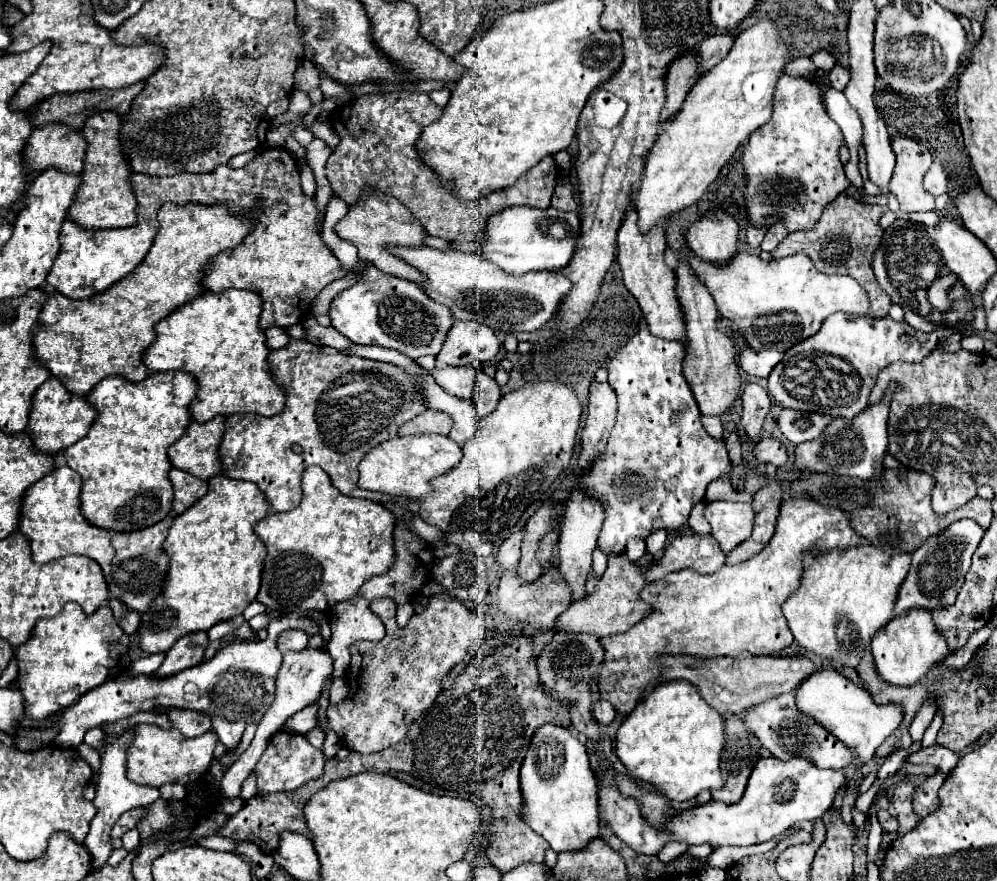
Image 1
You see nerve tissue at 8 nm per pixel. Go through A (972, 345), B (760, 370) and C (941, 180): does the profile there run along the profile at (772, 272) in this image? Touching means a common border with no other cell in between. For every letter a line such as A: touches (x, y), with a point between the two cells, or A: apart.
A: apart
B: touches (764, 349)
C: apart

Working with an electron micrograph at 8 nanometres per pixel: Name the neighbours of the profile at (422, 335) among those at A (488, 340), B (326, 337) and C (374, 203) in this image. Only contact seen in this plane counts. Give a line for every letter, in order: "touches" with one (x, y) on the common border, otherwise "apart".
A: touches (446, 337)
B: touches (343, 334)
C: touches (397, 276)

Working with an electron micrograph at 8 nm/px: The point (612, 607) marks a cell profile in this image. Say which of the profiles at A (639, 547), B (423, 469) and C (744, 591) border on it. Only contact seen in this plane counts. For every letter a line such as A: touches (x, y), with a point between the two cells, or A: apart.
A: touches (631, 560)
B: apart
C: touches (641, 619)

